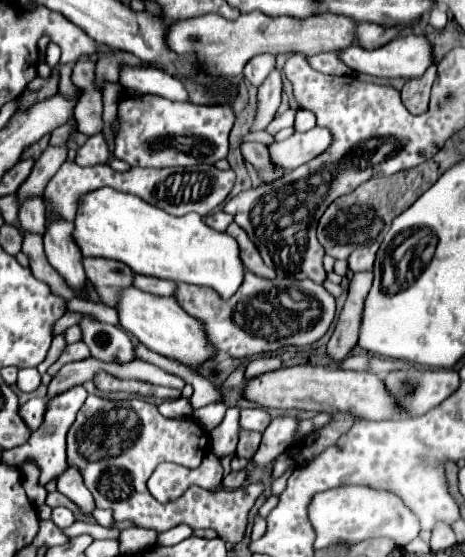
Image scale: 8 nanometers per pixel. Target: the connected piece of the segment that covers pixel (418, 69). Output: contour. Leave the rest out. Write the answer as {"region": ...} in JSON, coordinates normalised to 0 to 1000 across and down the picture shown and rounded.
{"region":[[[871,63],[871,66],[849,66],[841,77],[806,88],[806,92],[781,92],[768,81],[746,84],[733,95],[733,106],[768,131],[789,131],[802,138],[832,138],[832,142],[901,142],[910,131],[935,117],[935,99],[931,99],[931,81],[914,63]]]}

